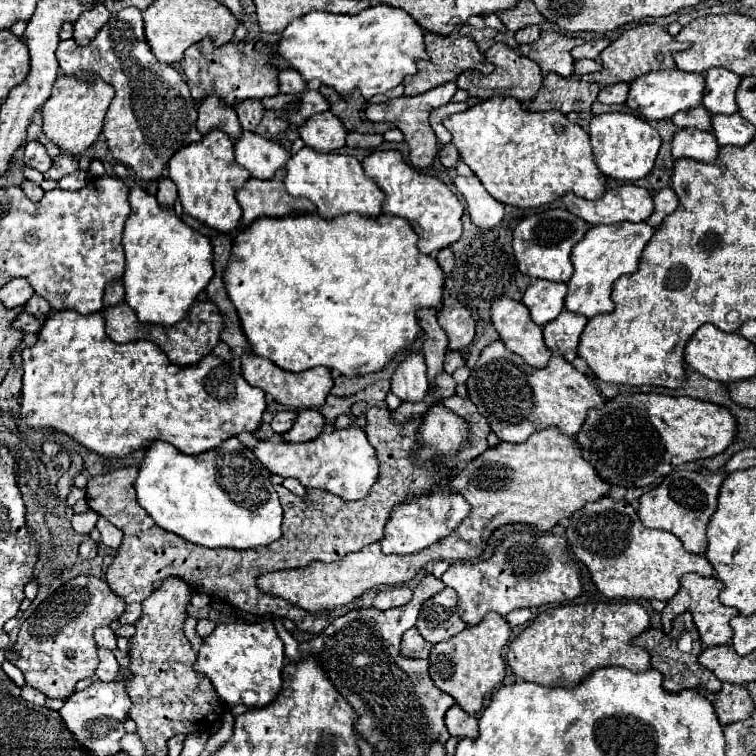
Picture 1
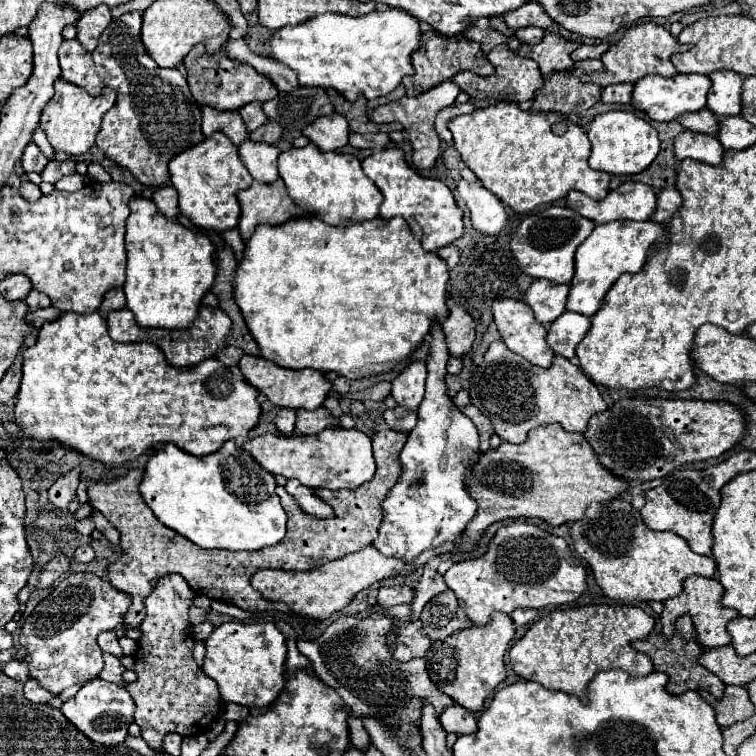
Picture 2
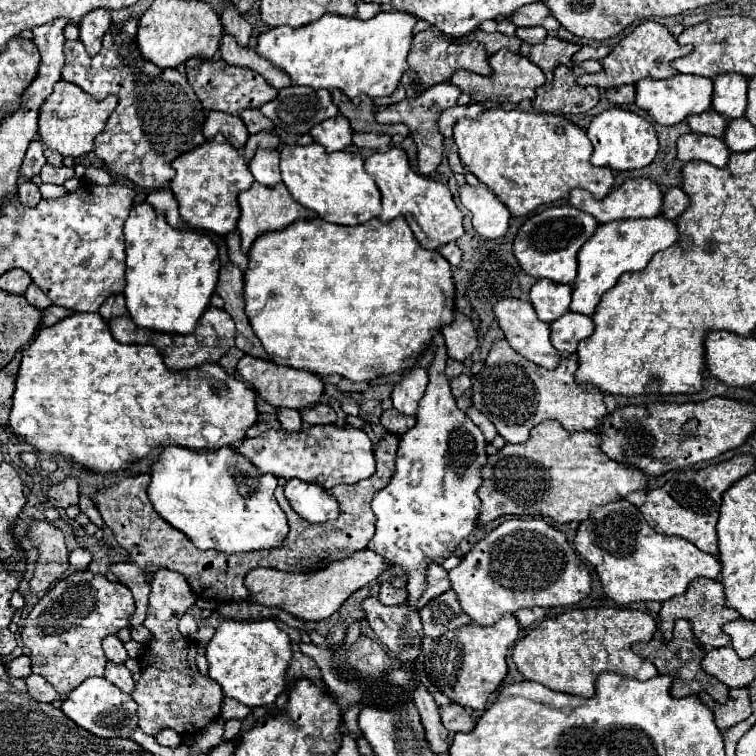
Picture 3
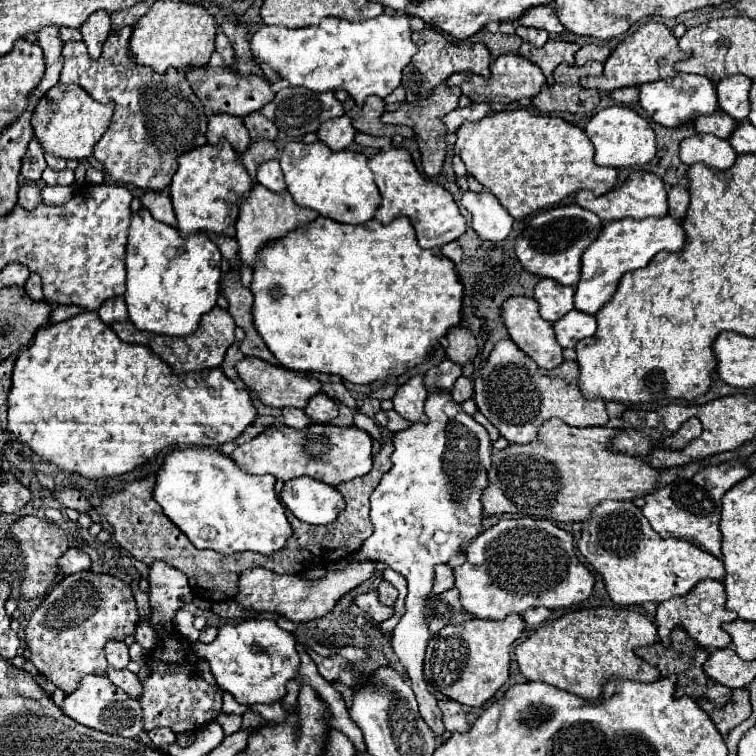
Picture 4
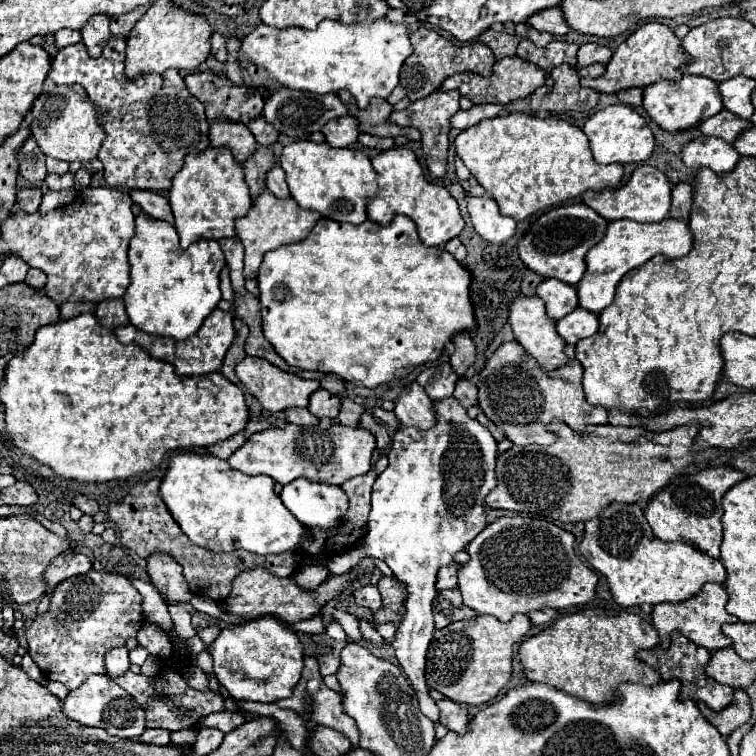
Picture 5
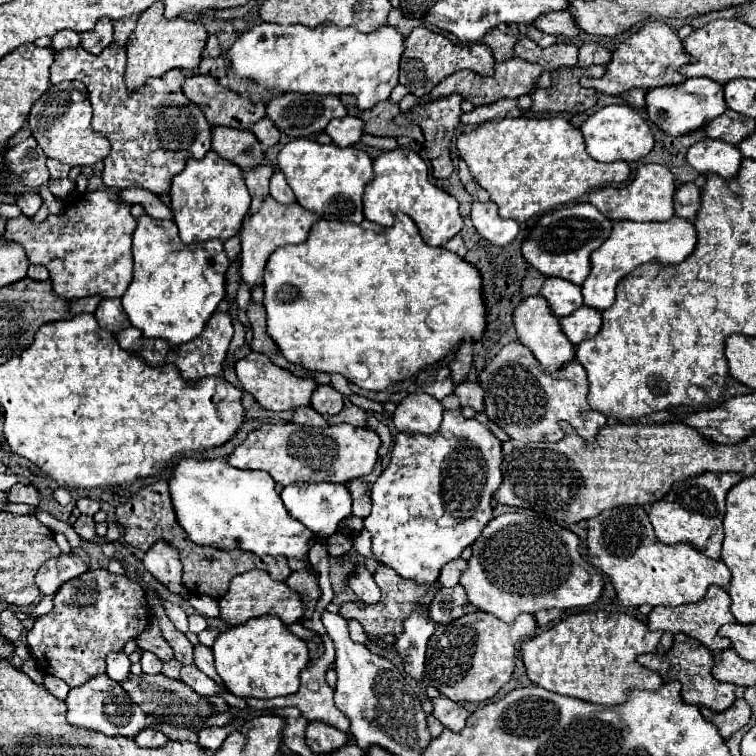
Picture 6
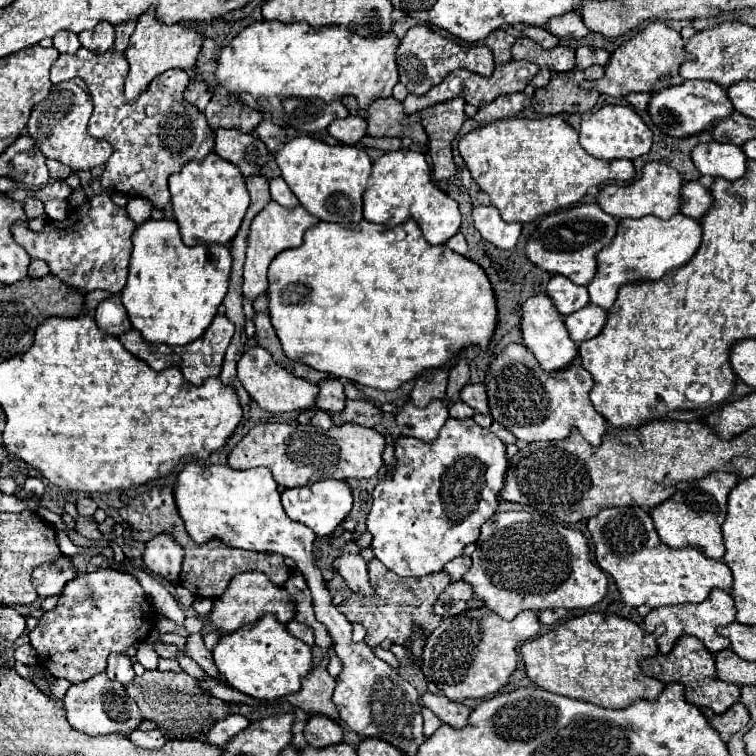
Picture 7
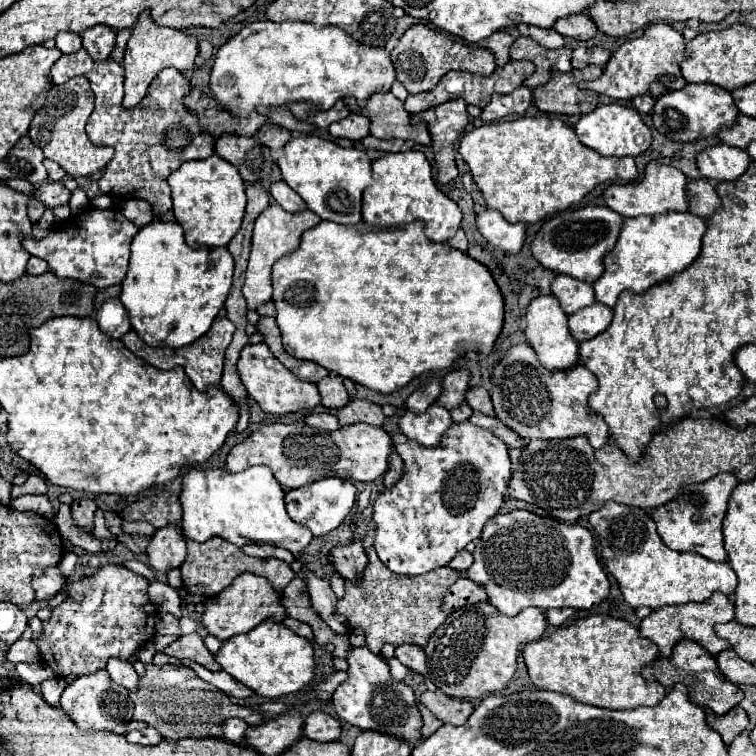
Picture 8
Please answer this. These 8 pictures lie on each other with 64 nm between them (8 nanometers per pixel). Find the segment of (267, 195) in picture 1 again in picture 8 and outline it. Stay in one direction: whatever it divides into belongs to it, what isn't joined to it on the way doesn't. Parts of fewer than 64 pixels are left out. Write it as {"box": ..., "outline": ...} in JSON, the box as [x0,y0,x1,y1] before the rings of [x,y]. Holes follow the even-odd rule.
{"box":[244,204,320,310],"outline":[[[272,204],[268,206],[254,222],[254,230],[252,230],[252,250],[250,250],[250,260],[248,260],[248,268],[246,268],[246,282],[244,282],[244,298],[248,302],[248,308],[256,310],[260,304],[266,304],[272,300],[272,280],[270,280],[270,272],[272,272],[272,264],[288,254],[294,252],[300,246],[300,236],[304,230],[316,226],[320,222],[320,218],[314,212],[308,210],[300,210],[300,212],[286,212],[282,206]]]}

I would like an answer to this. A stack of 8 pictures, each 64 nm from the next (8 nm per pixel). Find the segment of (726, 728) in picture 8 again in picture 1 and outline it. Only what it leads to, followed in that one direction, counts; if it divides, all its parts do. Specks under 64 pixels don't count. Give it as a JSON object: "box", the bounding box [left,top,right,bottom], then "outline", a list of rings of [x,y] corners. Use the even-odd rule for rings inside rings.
{"box":[698,684,754,726],"outline":[[[722,684],[722,690],[716,694],[710,694],[704,688],[698,692],[704,694],[712,702],[722,726],[738,722],[738,720],[746,720],[754,712],[754,702],[752,702],[752,698],[744,686]]]}

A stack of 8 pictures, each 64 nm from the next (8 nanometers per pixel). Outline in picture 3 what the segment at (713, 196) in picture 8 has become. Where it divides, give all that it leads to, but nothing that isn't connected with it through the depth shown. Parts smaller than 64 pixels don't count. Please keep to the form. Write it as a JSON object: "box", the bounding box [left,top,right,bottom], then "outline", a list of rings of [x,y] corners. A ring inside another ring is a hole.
{"box":[662,188,688,220],"outline":[[[668,188],[662,200],[662,216],[668,220],[676,220],[688,206],[688,196],[680,188]]]}

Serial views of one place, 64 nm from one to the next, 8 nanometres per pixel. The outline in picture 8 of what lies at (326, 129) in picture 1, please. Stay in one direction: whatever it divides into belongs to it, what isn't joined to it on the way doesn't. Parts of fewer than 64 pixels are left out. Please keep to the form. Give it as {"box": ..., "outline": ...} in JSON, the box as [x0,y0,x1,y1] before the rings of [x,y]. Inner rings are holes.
{"box":[330,114,370,142],"outline":[[[350,114],[344,120],[338,120],[334,124],[330,124],[330,134],[336,138],[348,138],[352,142],[362,140],[364,136],[368,136],[368,126],[370,120],[362,114]]]}

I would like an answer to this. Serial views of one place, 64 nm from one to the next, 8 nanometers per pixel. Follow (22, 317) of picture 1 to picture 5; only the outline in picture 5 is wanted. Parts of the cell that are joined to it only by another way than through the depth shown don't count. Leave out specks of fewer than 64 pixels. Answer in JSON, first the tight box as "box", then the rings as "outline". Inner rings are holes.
{"box":[60,302,94,318],"outline":[[[70,302],[70,304],[60,304],[60,318],[72,318],[80,316],[84,312],[94,312],[94,304],[88,302]]]}

